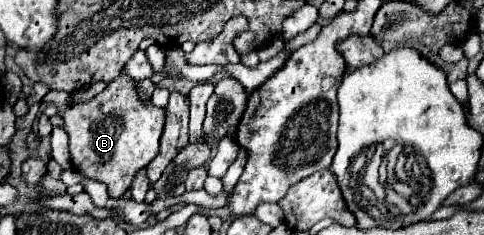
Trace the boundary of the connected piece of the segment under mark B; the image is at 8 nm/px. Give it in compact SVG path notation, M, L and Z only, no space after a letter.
M126 74L114 82L108 84L104 92L94 96L92 100L84 104L74 104L62 114L66 122L66 132L70 138L70 160L76 172L84 174L90 180L98 180L108 186L110 198L120 198L132 184L138 170L146 168L158 154L158 140L162 136L164 128L164 110L150 104L142 104L138 100L138 94L134 90L134 80L130 80Z

